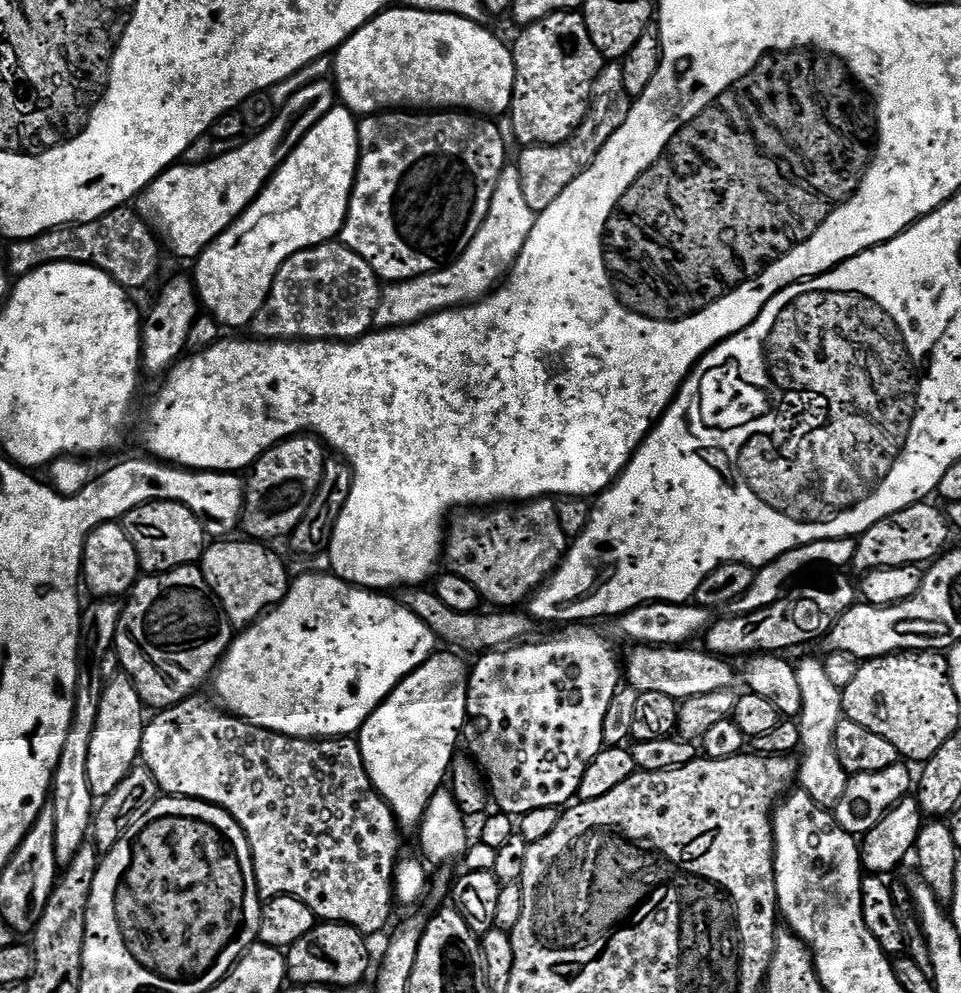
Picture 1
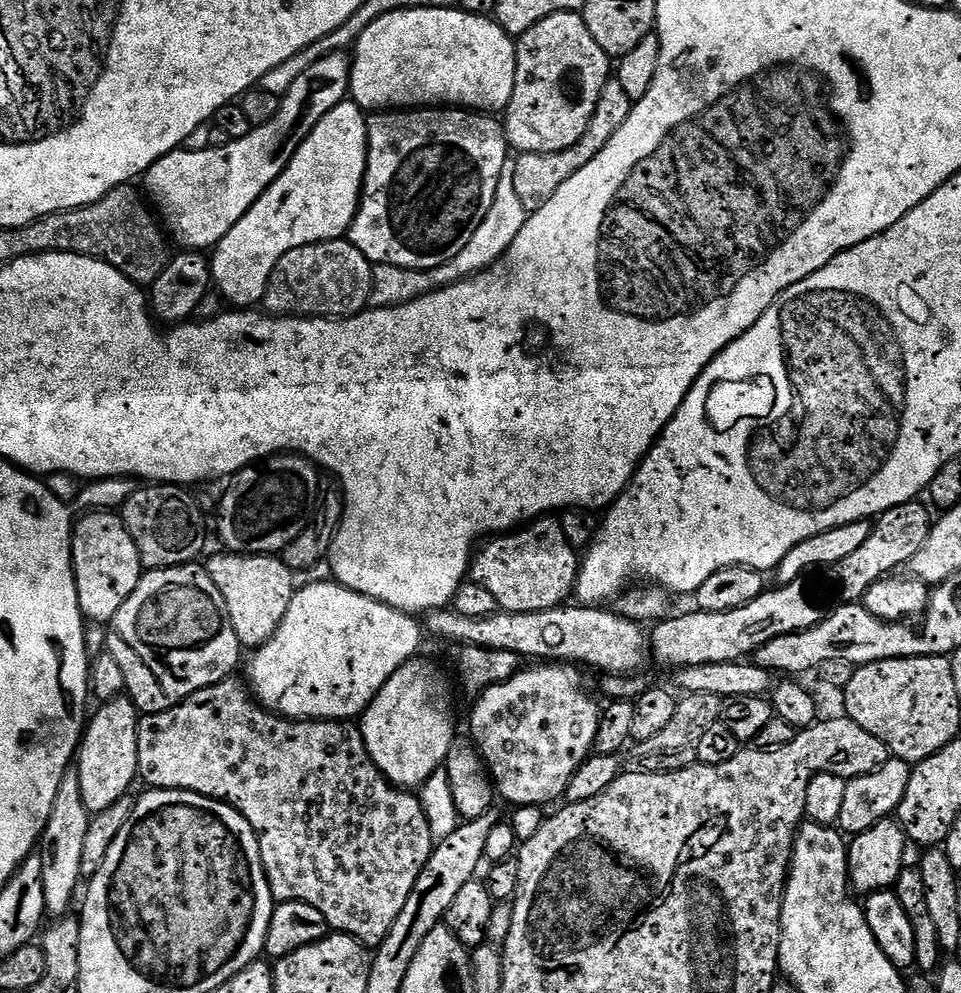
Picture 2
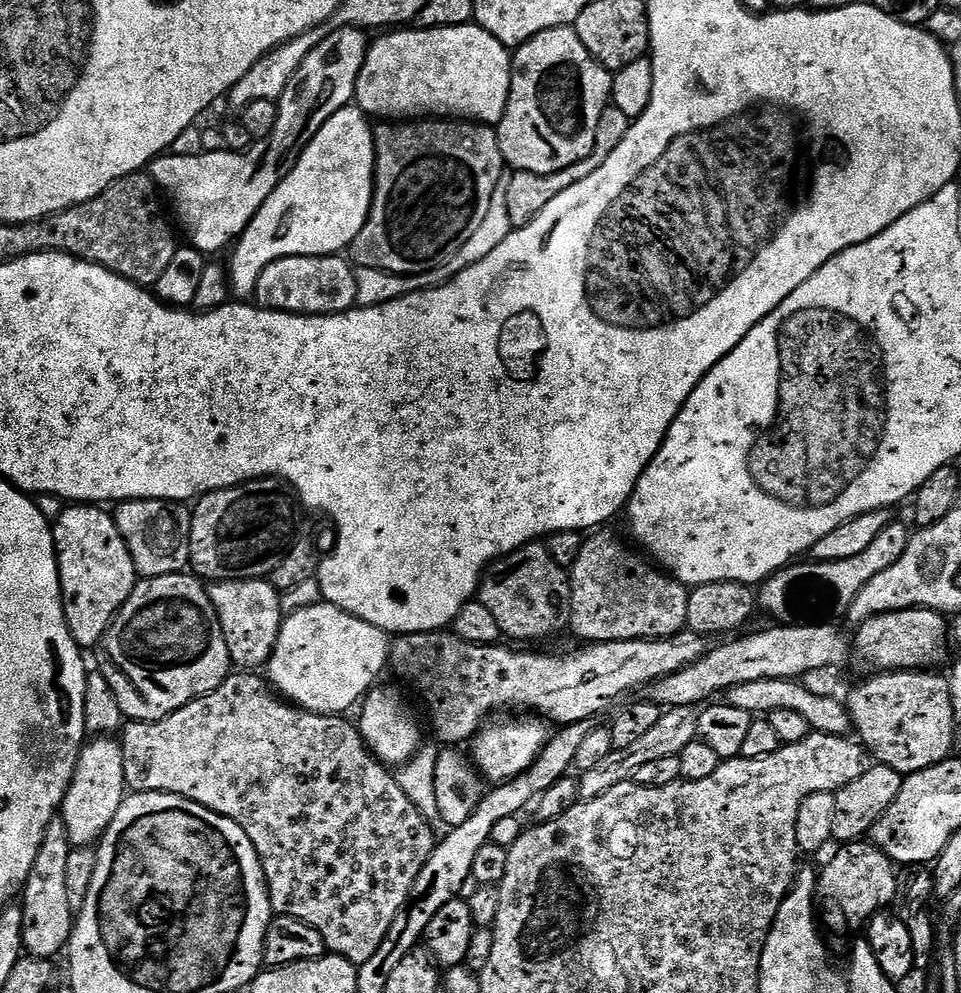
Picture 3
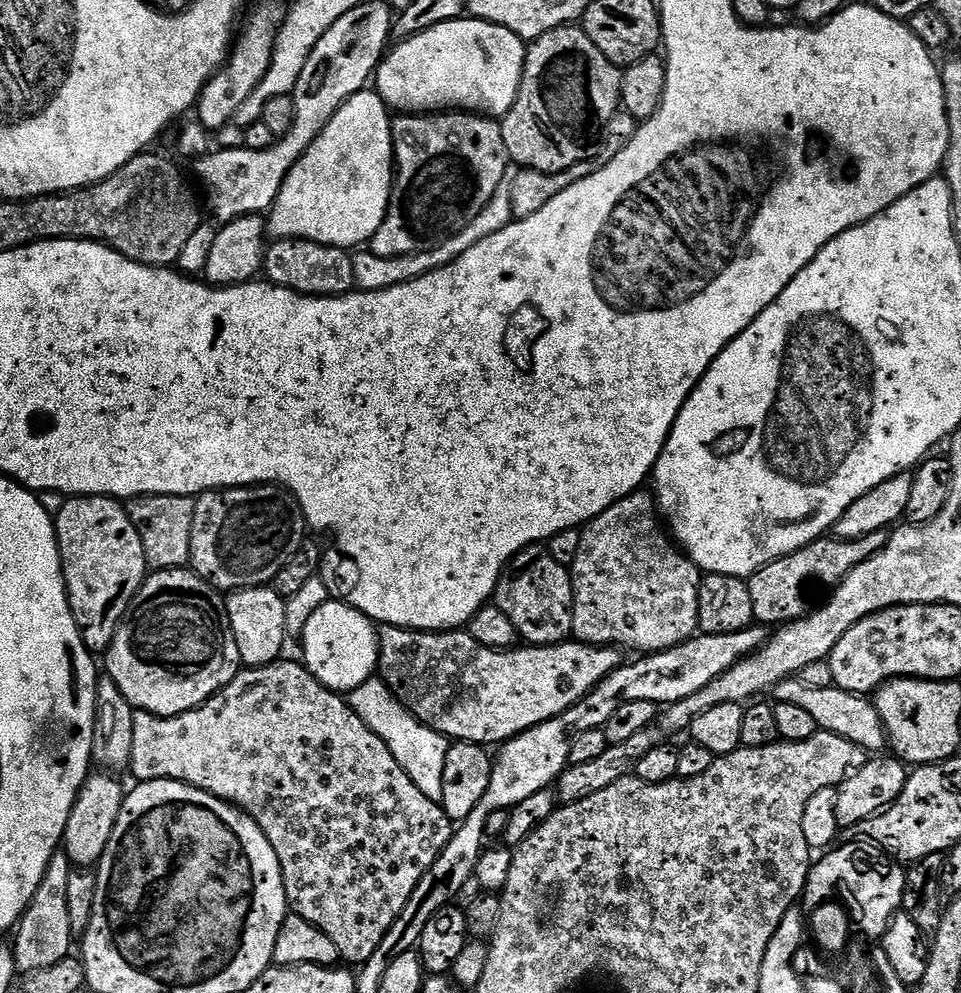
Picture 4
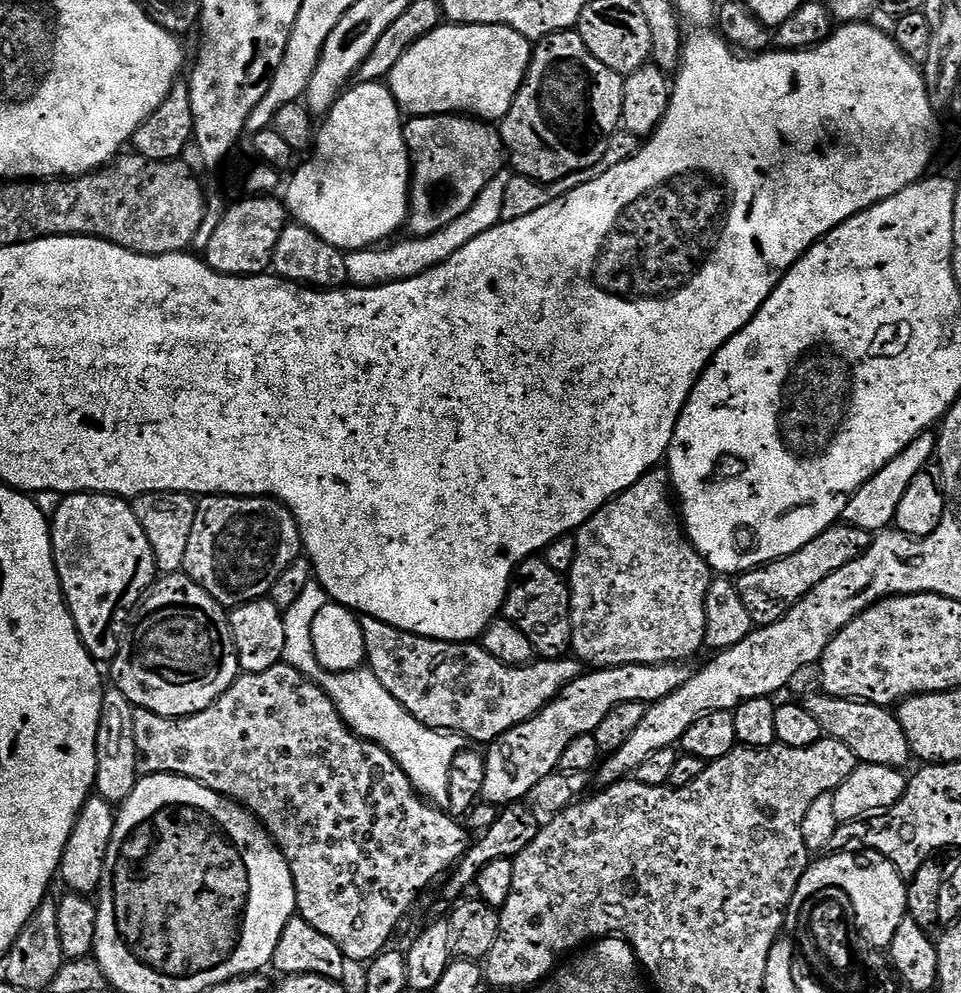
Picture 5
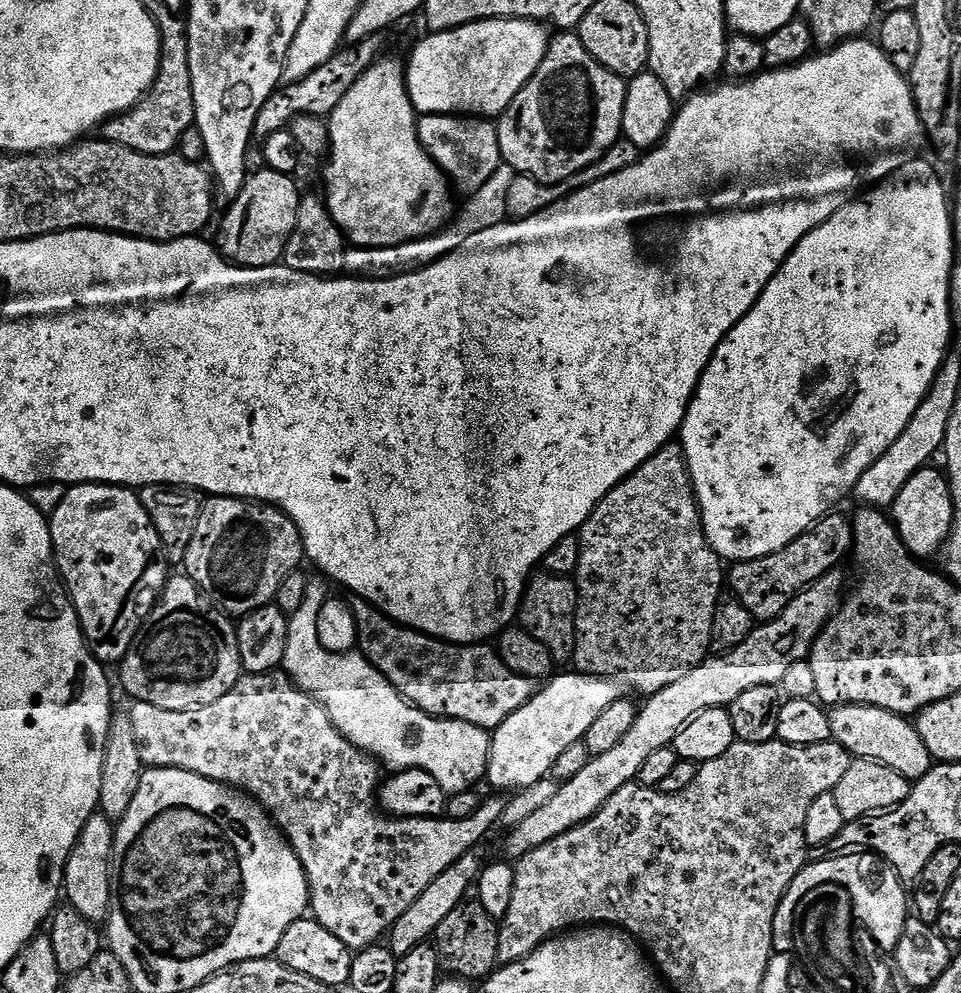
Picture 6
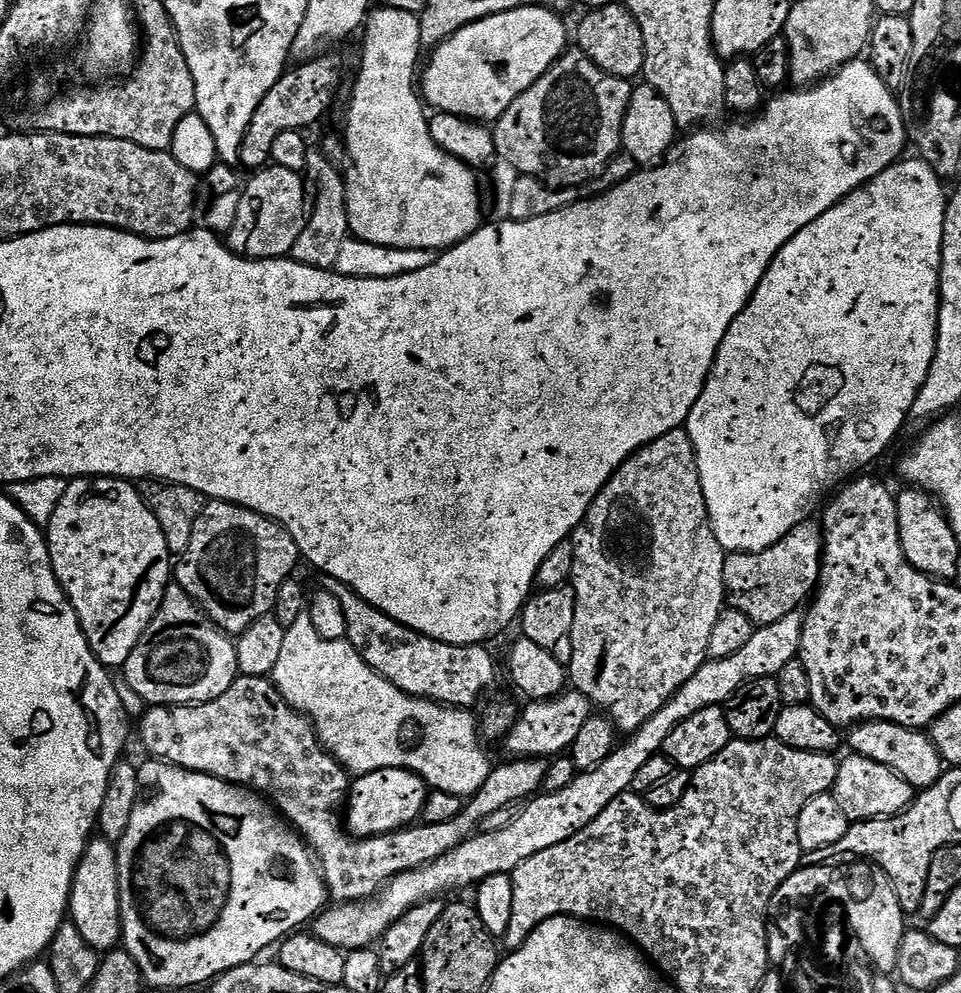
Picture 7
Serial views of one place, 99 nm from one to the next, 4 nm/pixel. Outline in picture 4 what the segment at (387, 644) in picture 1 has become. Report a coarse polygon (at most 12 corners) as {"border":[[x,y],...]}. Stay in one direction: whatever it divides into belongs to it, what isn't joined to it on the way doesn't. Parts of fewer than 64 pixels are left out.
{"border":[[329,599],[306,622],[302,663],[347,694],[373,679],[377,625]]}

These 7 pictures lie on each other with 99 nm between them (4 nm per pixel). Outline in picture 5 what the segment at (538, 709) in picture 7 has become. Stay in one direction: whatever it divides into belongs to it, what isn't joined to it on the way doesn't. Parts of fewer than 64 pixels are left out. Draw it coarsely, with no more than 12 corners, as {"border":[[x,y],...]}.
{"border":[[684,662],[582,674],[487,745],[481,797],[523,801],[618,702],[653,704]]}

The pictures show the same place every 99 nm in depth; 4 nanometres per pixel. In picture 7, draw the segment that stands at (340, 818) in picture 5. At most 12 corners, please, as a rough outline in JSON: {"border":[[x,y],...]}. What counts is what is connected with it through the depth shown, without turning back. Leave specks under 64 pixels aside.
{"border":[[271,679],[152,706],[165,764],[267,798],[329,897],[363,902],[433,864],[548,764],[496,764],[450,822],[353,838],[349,773]]}

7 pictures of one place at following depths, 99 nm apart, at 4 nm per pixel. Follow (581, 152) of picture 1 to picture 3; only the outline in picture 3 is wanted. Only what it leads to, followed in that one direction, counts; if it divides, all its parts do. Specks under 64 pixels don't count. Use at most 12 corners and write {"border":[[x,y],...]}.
{"border":[[609,103],[585,160],[516,170],[506,180],[513,221],[527,224],[562,190],[589,176],[632,129]]}

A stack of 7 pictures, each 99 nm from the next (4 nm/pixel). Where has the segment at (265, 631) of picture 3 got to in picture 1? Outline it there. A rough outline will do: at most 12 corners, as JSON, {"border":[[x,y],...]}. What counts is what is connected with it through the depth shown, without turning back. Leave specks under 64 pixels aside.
{"border":[[209,543],[198,567],[233,629],[282,602],[275,547]]}

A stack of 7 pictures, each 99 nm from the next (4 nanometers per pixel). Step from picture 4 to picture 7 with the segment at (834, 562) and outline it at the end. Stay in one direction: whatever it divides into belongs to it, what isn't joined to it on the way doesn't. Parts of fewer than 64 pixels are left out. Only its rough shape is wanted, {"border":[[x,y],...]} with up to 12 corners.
{"border":[[821,525],[725,559],[727,603],[763,626],[815,593]]}

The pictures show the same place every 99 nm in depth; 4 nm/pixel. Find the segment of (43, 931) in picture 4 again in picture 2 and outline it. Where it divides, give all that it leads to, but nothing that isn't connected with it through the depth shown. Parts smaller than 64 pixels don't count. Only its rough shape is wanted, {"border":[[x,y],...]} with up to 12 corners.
{"border":[[79,775],[58,786],[38,848],[49,917],[82,884],[89,819]]}

